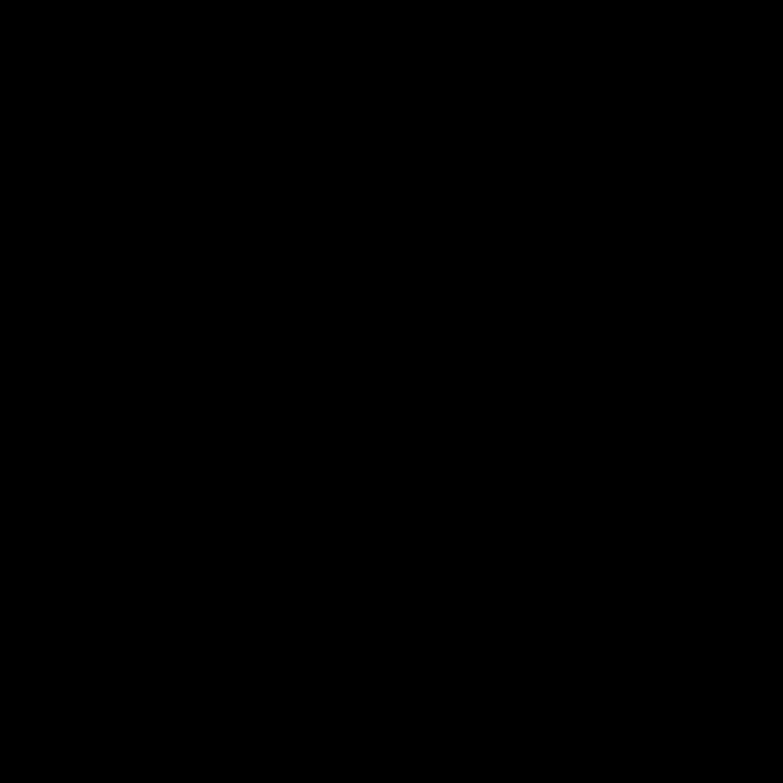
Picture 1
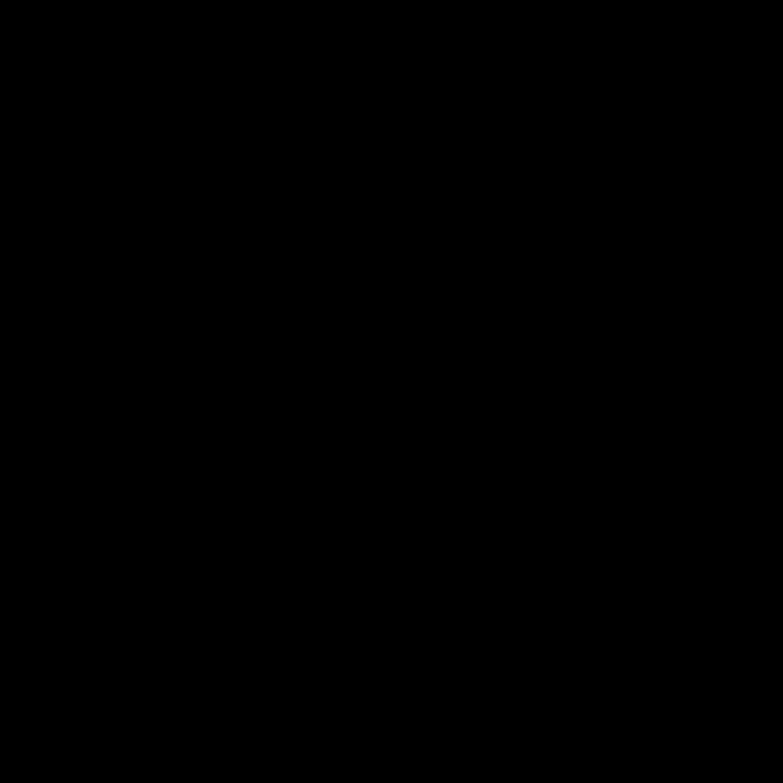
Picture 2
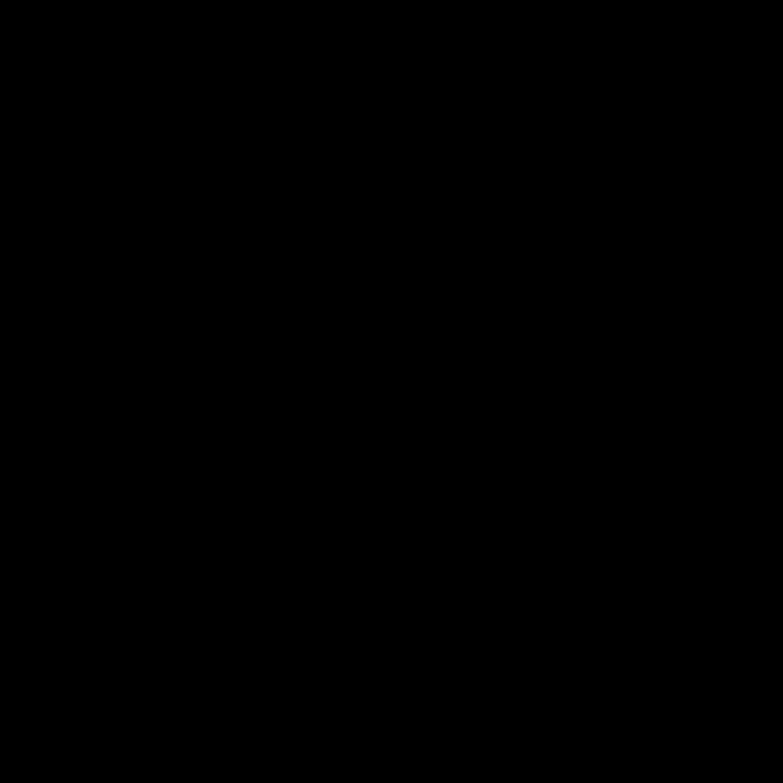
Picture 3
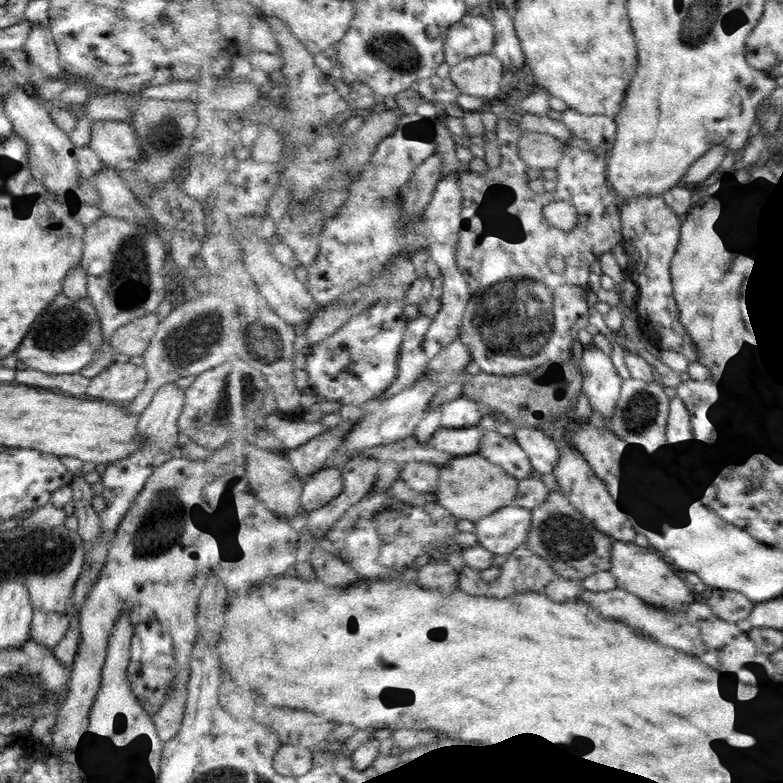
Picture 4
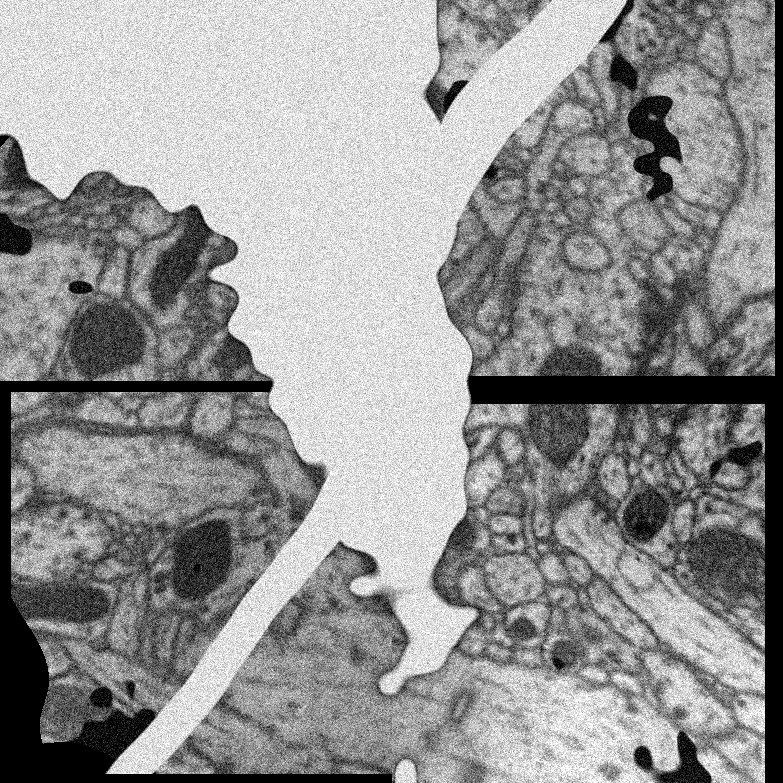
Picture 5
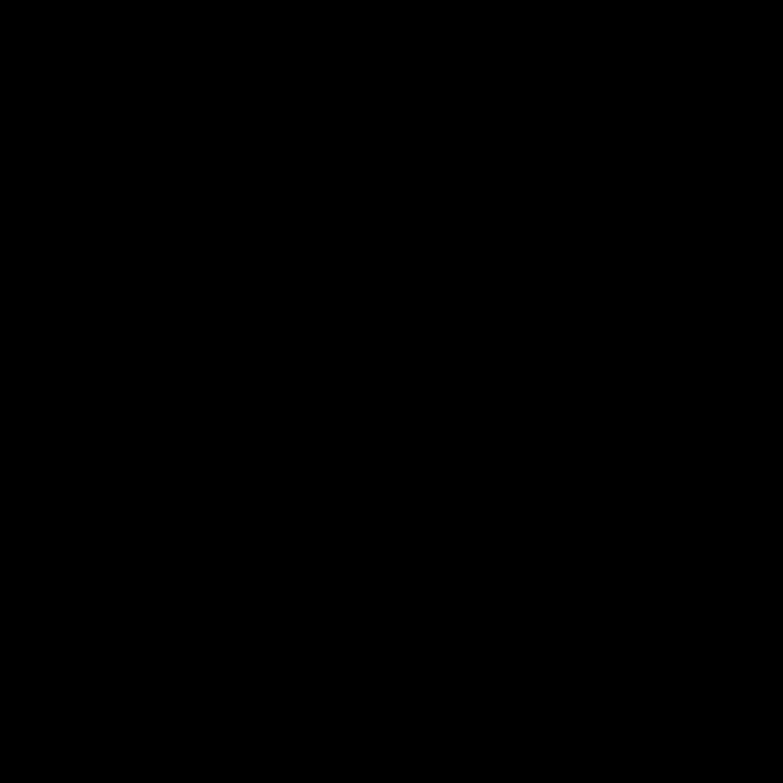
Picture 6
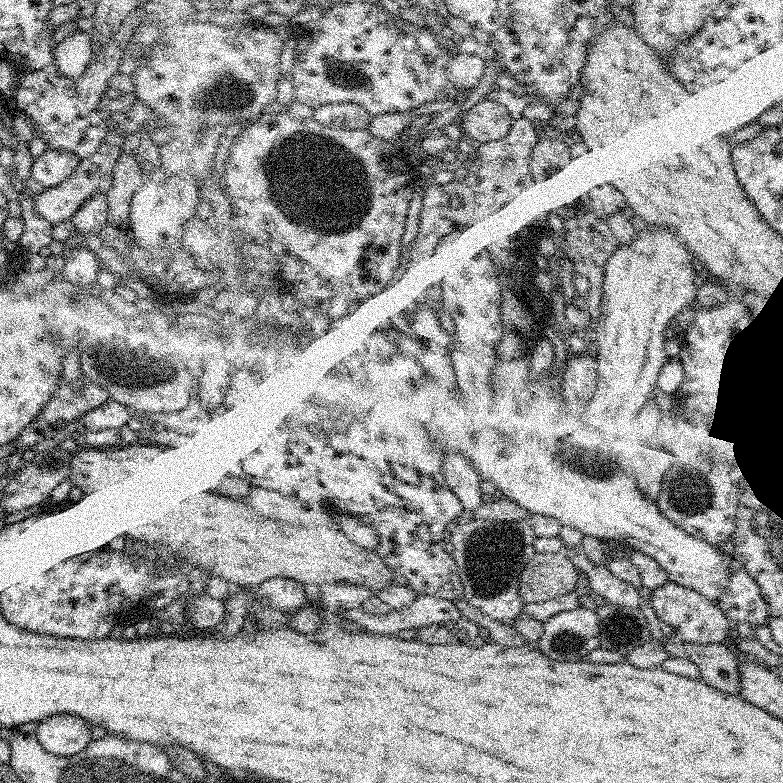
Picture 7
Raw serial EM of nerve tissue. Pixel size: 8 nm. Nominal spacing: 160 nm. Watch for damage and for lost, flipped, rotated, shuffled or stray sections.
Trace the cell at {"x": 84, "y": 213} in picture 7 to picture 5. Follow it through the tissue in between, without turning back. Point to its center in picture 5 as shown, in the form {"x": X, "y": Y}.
{"x": 152, "y": 217}

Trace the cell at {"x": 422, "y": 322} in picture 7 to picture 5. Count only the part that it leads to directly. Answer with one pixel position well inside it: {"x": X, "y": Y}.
{"x": 476, "y": 485}

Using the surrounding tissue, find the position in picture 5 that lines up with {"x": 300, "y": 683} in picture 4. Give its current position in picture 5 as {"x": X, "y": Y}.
{"x": 370, "y": 724}

